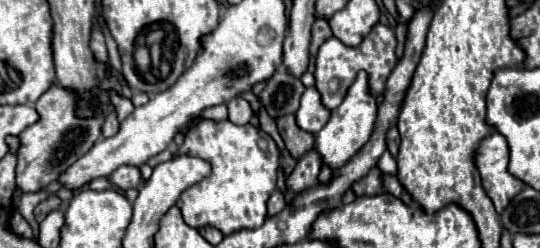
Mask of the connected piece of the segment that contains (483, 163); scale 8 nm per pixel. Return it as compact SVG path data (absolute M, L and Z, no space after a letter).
M498 131L486 137L476 151L476 167L482 175L482 185L498 213L502 213L510 205L512 197L516 197L524 187L520 179L508 173L508 157L508 143Z

